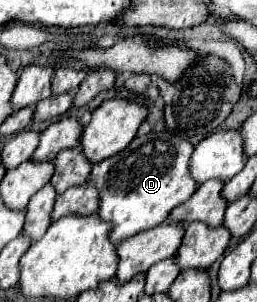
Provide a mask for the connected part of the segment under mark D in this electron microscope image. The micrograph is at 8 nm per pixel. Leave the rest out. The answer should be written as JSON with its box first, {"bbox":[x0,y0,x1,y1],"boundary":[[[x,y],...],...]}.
{"bbox":[88,131,198,243],"boundary":[[[170,131],[148,133],[144,137],[134,137],[134,141],[120,151],[92,165],[88,185],[92,185],[98,195],[98,217],[112,223],[110,241],[120,243],[140,231],[152,229],[168,219],[168,213],[188,201],[198,185],[188,173],[188,159],[192,155],[192,143],[180,139]]]}

